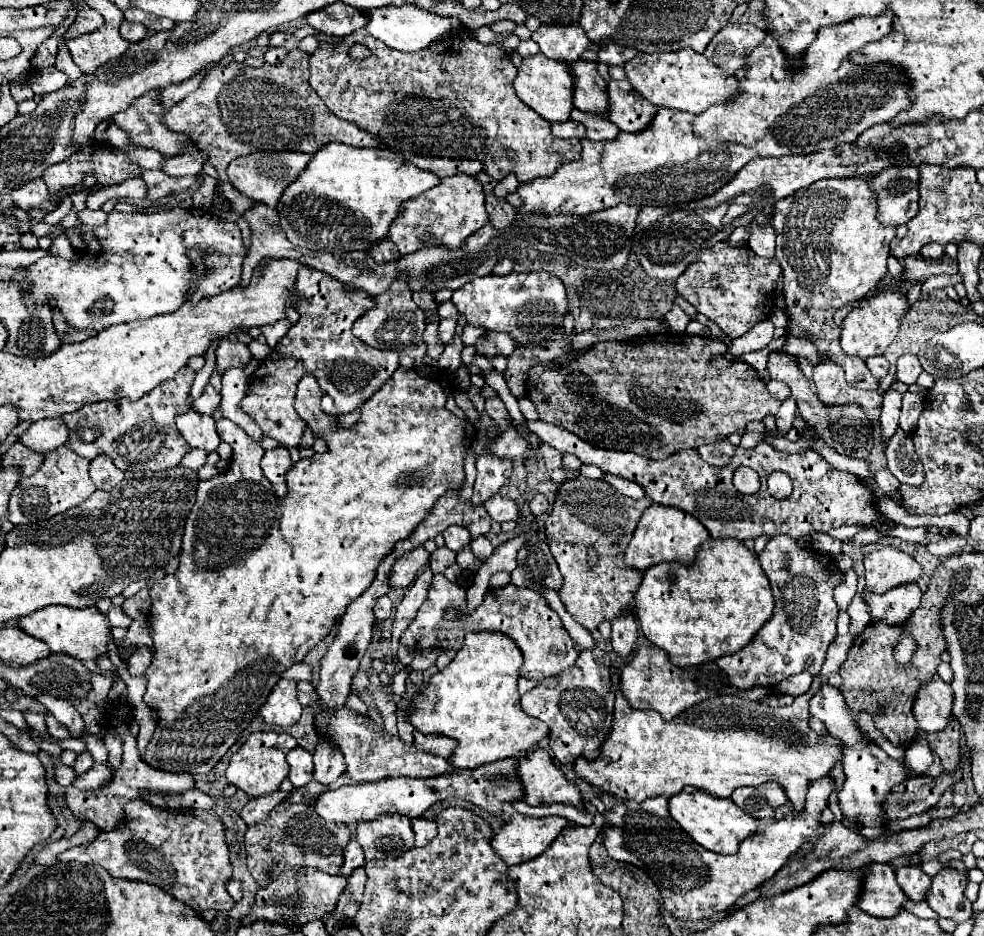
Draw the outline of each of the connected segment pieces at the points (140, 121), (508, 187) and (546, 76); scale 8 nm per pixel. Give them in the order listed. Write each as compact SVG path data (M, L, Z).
M152 90L134 100L134 104L112 116L112 120L130 134L132 142L138 146L156 148L164 158L182 154L182 150L190 144L182 134L170 132L162 124L164 110L160 108L160 92Z
M508 174L506 178L502 178L496 188L494 188L494 194L498 194L498 198L506 198L510 192L516 192L518 188L518 180L514 174Z
M544 54L526 56L518 66L518 74L514 80L514 90L518 98L548 122L566 122L570 118L572 88L574 88L574 78L568 66L564 66L558 60L546 58Z

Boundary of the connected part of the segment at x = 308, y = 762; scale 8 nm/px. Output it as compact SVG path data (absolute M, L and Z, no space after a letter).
M296 746L294 750L290 750L286 756L286 762L290 764L290 776L288 778L294 784L294 788L306 786L312 780L312 772L314 772L312 754L306 748Z

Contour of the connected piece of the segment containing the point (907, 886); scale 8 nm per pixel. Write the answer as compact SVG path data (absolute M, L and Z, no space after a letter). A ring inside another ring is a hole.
M920 864L916 866L902 866L896 870L896 880L902 886L904 894L914 900L920 902L924 900L928 888L930 888L930 876L922 870Z

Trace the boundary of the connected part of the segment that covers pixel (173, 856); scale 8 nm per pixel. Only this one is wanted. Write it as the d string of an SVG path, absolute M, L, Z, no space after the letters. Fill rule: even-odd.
M142 800L130 802L124 810L122 822L116 826L116 830L100 830L94 842L70 848L62 854L58 854L64 862L82 862L82 864L98 864L104 870L108 870L114 878L128 878L128 880L140 880L154 886L160 886L164 892L172 894L176 900L188 904L196 912L204 912L208 908L214 908L218 912L228 912L234 906L232 896L228 894L226 886L232 878L232 864L230 864L230 850L226 844L226 826L222 824L220 816L214 810L170 810L170 808L158 808L150 806Z

